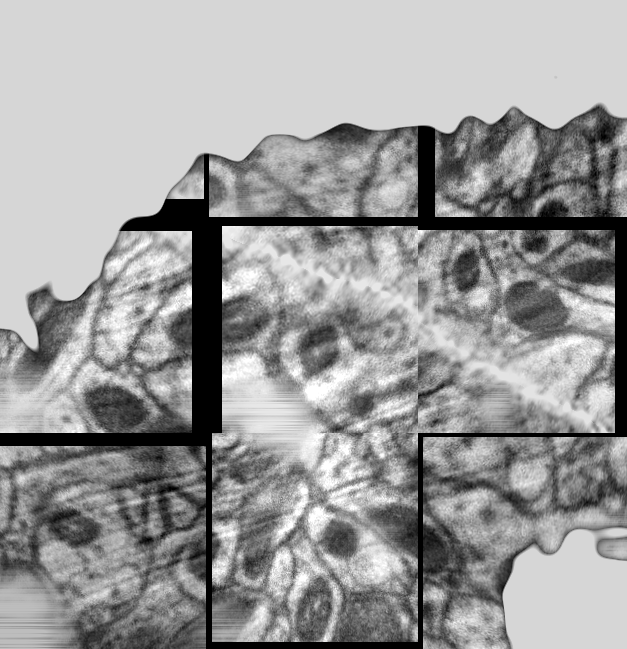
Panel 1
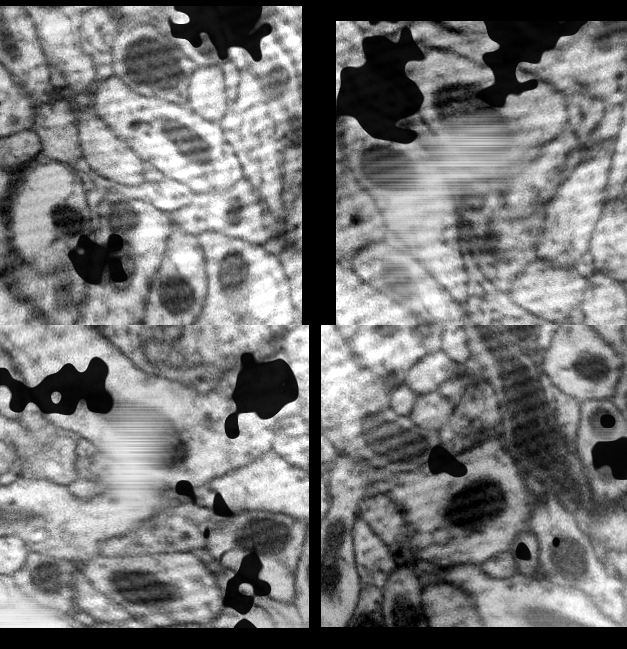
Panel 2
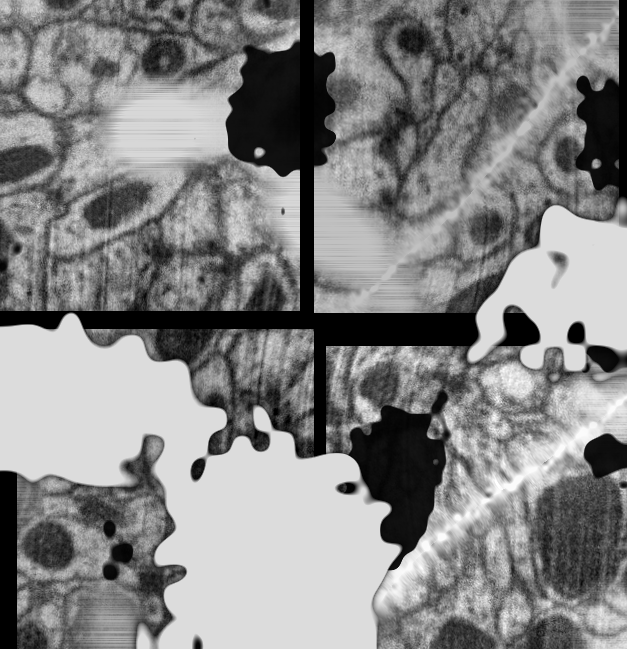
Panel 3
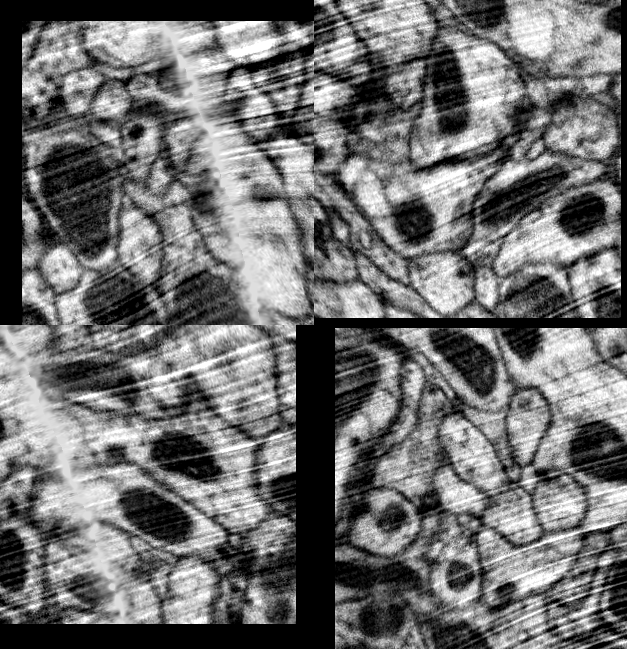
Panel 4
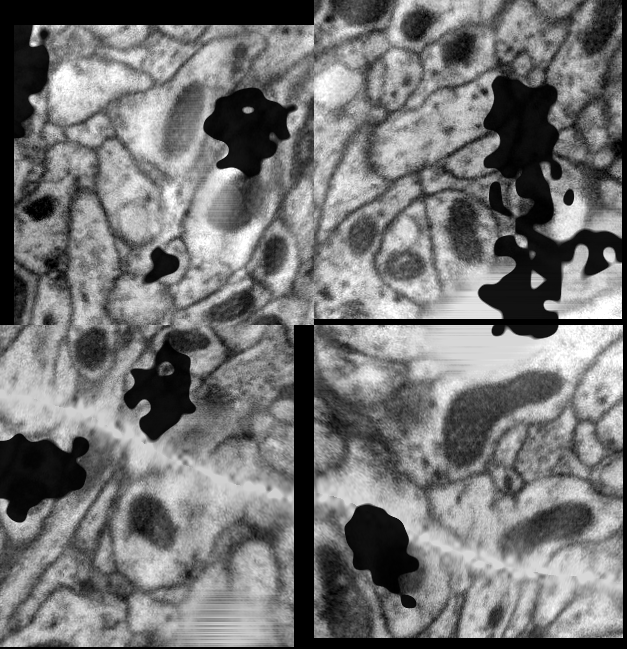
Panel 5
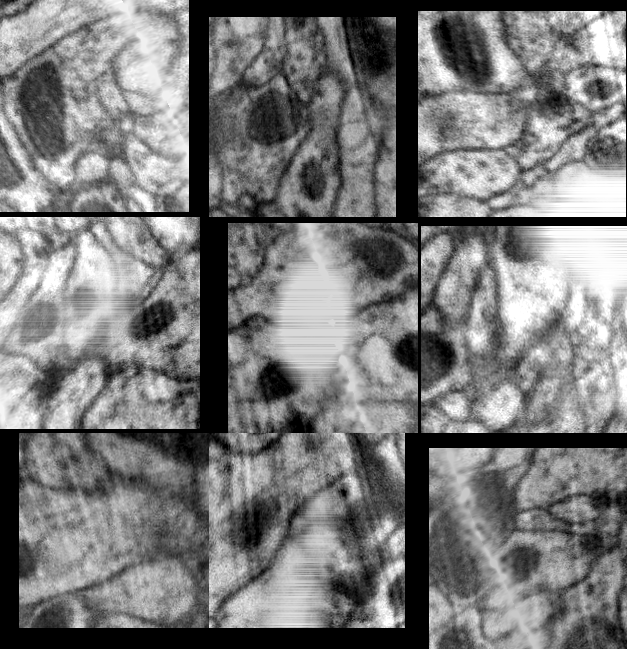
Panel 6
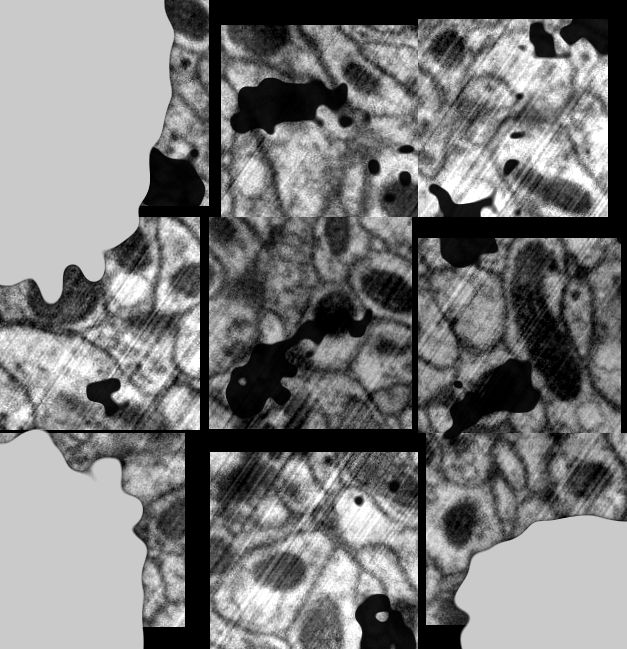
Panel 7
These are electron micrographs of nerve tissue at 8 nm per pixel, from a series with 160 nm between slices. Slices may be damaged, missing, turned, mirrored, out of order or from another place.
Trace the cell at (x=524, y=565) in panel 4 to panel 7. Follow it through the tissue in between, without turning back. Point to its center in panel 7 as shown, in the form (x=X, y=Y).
(x=187, y=278)

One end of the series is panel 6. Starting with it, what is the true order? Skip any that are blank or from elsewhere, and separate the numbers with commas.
6, 3, 4, 1, 7, 5, 2

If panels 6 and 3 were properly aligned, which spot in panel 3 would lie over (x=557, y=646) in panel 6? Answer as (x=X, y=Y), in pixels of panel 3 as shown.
(x=83, y=628)

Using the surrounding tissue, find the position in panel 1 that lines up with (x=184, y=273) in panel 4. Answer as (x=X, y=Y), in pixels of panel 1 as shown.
(x=167, y=613)

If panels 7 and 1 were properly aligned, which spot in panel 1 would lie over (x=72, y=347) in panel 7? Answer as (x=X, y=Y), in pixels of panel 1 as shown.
(x=530, y=351)

